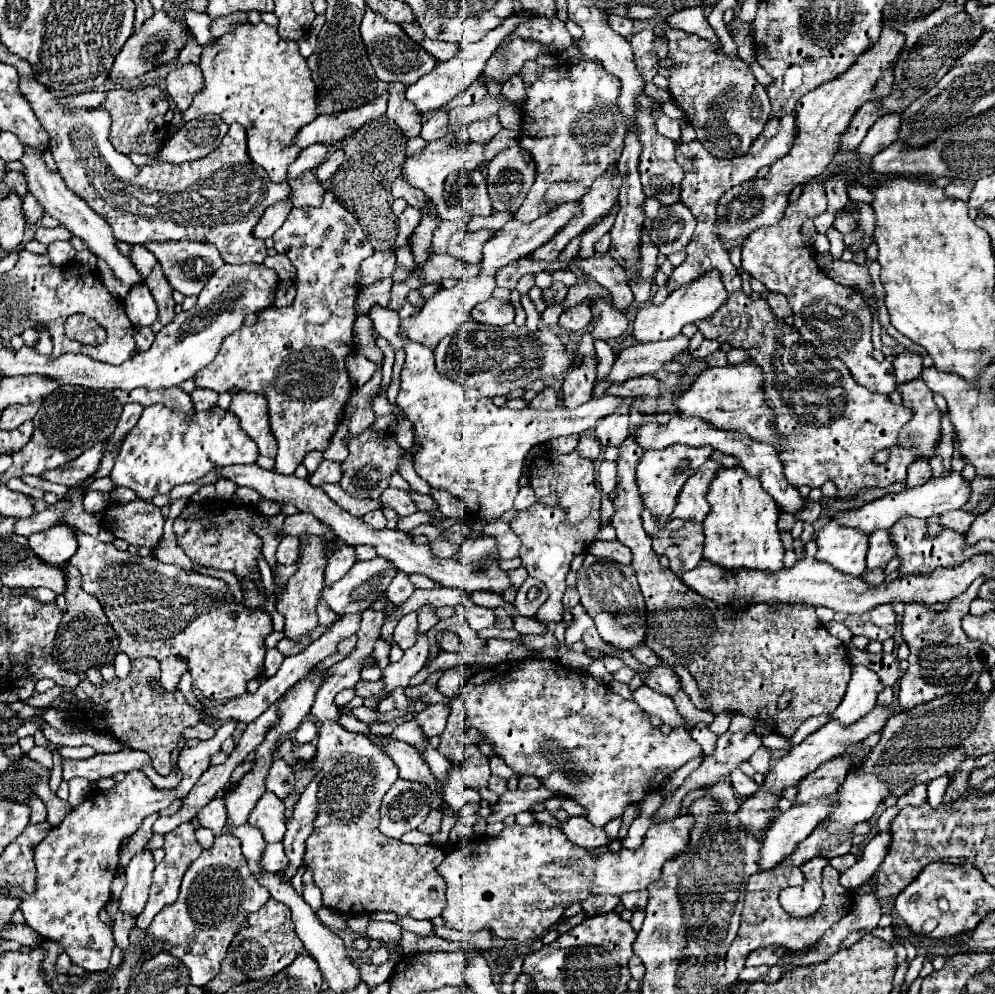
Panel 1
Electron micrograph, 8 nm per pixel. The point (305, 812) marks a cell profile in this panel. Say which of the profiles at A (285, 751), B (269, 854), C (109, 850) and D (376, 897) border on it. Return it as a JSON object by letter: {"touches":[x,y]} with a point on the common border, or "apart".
{"A":"apart","B":{"touches":[285,856]},"C":"apart","D":{"touches":[316,815]}}

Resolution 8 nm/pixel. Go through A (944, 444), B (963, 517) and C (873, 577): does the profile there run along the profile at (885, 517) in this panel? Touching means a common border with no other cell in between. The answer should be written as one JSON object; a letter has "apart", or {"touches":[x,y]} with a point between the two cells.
{"A":{"touches":[943,475]},"B":{"touches":[949,510]},"C":"apart"}

